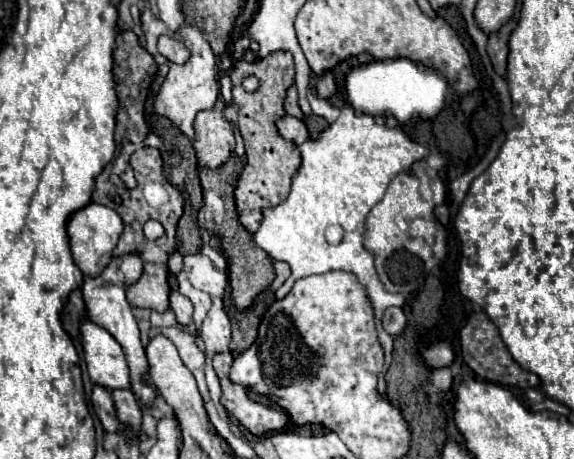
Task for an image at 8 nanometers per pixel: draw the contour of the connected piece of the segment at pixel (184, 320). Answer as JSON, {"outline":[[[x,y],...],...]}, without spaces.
{"outline":[[[178,291],[172,293],[170,295],[170,309],[174,311],[178,325],[182,325],[182,327],[190,325],[190,321],[192,321],[192,303],[190,303],[188,297],[184,297]]]}

